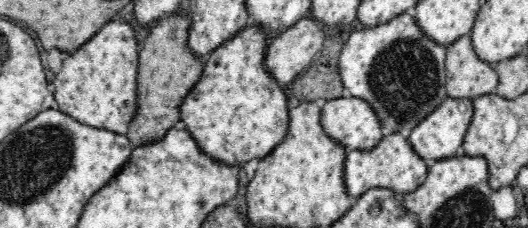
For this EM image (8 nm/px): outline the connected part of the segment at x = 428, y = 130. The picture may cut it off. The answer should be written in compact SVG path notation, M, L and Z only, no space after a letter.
M446 97L427 118L423 118L410 132L408 142L426 162L432 162L443 158L453 158L459 152L463 144L465 133L471 124L474 113L473 101L468 98Z

